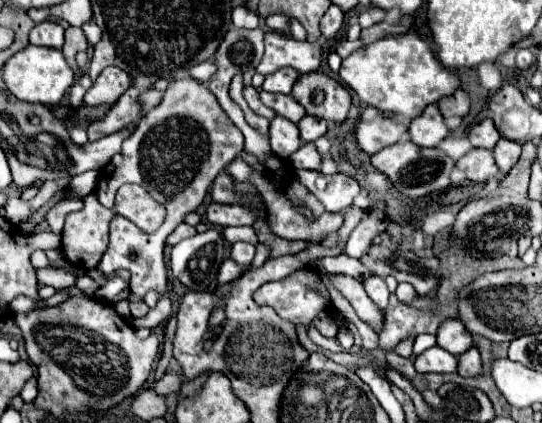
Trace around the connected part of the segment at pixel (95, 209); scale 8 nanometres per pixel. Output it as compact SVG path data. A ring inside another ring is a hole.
M95 194L83 198L85 208L73 212L65 220L63 230L63 254L65 260L77 268L91 270L97 268L103 252L109 244L109 222L113 220L113 210L101 206Z

